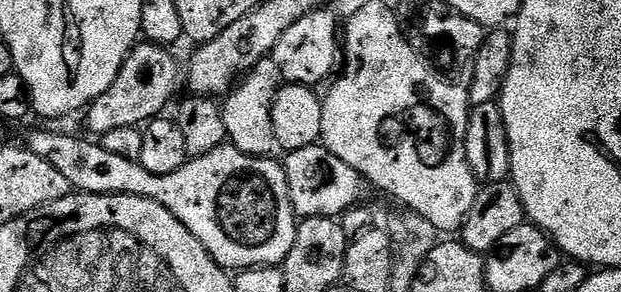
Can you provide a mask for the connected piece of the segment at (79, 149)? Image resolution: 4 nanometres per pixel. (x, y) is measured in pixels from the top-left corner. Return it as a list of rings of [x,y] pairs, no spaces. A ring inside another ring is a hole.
[[[33,130],[26,136],[24,145],[35,156],[47,160],[65,176],[74,191],[82,194],[134,194],[163,204],[207,248],[207,252],[226,271],[240,272],[258,266],[280,267],[291,252],[297,235],[298,217],[293,212],[291,196],[287,188],[284,165],[276,157],[256,158],[239,152],[232,144],[226,144],[198,158],[190,158],[175,172],[156,174],[147,172],[140,161],[132,162],[123,156],[115,156],[101,146],[100,141],[84,142],[73,134],[52,134],[49,130]]]

